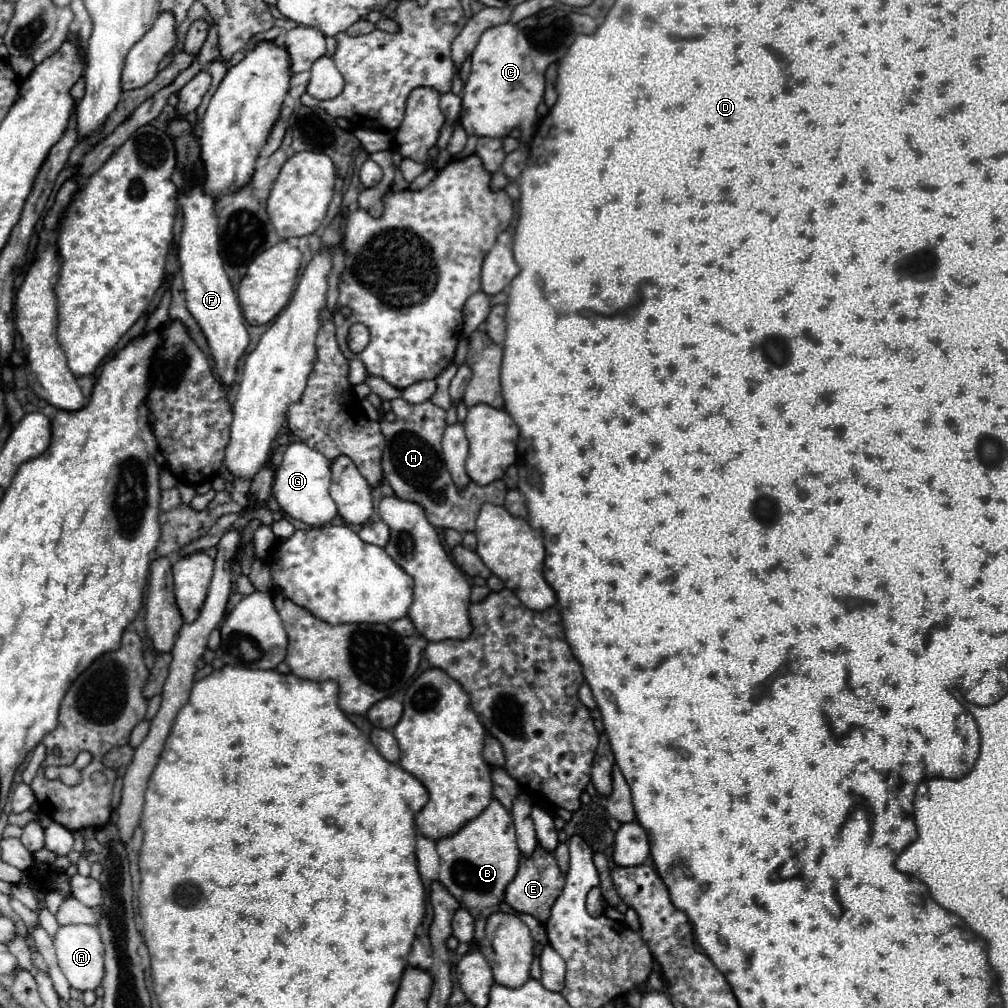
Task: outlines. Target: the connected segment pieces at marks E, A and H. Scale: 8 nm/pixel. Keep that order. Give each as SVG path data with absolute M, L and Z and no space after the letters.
M537 846L535 854L531 858L521 858L519 862L519 872L517 876L511 880L511 884L505 890L505 902L517 910L519 913L531 914L535 916L539 922L547 922L547 916L551 912L551 904L555 904L559 892L563 890L565 884L565 876L559 870L559 866L555 864L555 856L547 850L543 850L541 846Z
M69 924L61 926L55 936L55 948L57 948L57 960L59 968L67 976L69 984L81 992L95 990L103 982L103 942L99 940L99 930L95 926L85 924Z
M403 398L391 400L391 408L397 416L395 422L381 420L381 432L385 434L385 450L383 450L383 474L393 488L395 496L401 500L411 500L419 504L427 520L435 528L453 528L457 532L473 532L475 530L475 518L479 514L481 504L485 502L483 496L487 496L487 502L491 504L503 504L507 486L503 480L495 480L487 486L475 484L475 494L447 494L445 486L433 480L433 472L441 470L441 436L445 432L445 410L435 406L431 400L421 404L409 404Z

